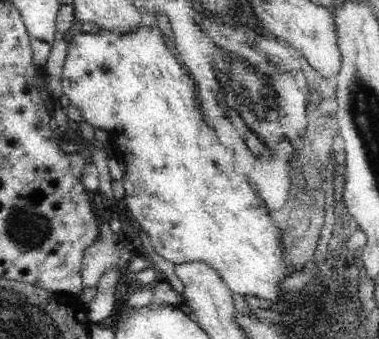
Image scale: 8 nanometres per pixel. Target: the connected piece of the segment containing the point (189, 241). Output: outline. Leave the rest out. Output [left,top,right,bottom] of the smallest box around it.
[63,18,291,303]

